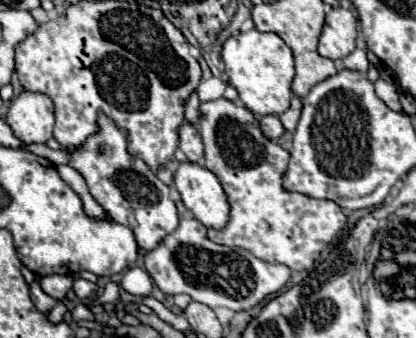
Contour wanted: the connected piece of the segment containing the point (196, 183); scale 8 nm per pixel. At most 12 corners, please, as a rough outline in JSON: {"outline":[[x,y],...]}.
{"outline":[[181,163],[175,187],[205,227],[229,219],[219,179],[197,163]]}

